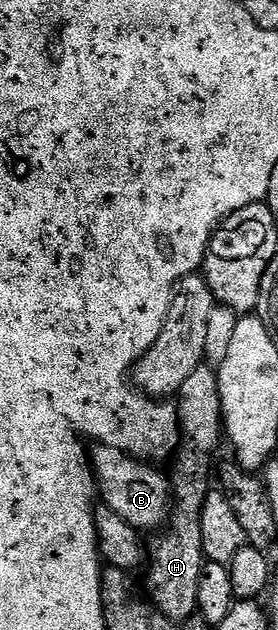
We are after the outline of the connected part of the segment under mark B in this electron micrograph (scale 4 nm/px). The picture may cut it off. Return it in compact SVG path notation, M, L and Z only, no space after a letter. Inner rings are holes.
M104 444L92 447L89 452L89 464L95 473L95 483L102 503L113 510L113 514L121 514L129 526L146 530L159 530L166 525L173 507L171 483L166 475L154 472L150 463L126 456L116 448ZM95 448L95 449L94 449Z

